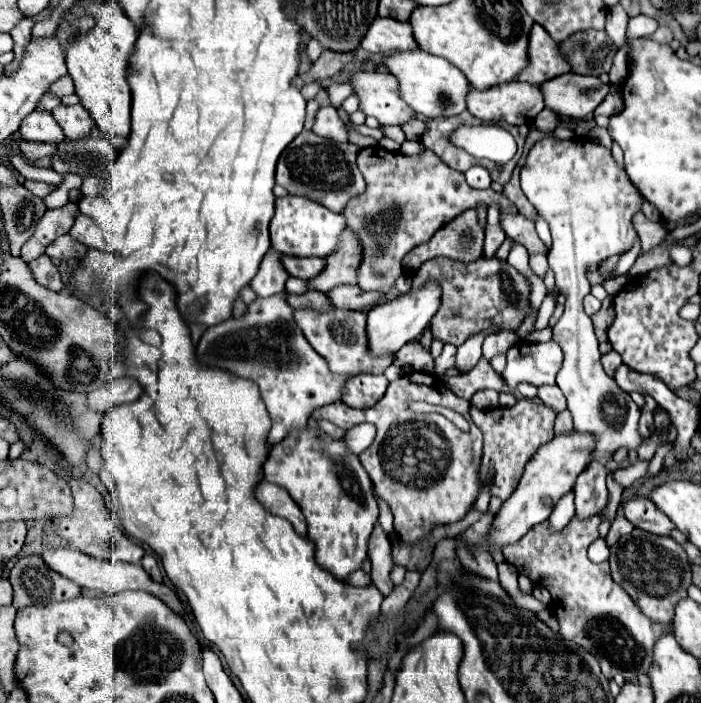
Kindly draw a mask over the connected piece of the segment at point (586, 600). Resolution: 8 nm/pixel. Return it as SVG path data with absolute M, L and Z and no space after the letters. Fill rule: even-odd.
M574 517L572 523L568 523L568 527L564 527L564 531L560 531L560 533L550 533L548 523L536 525L518 543L504 547L502 555L510 565L516 567L518 573L526 575L534 585L542 585L550 591L550 595L552 595L550 609L552 609L552 613L556 615L556 619L560 623L560 635L564 639L570 639L570 641L578 643L582 649L590 651L600 661L602 673L608 679L612 679L614 675L620 673L626 681L630 681L634 677L648 675L650 665L652 665L654 643L656 643L656 639L660 639L662 633L672 633L672 623L654 623L654 621L650 621L640 611L640 607L632 601L632 597L618 583L614 583L614 579L610 577L608 561L592 563L588 559L586 549L592 541L598 539L598 523L600 523L600 517L588 519L588 523L580 523Z

